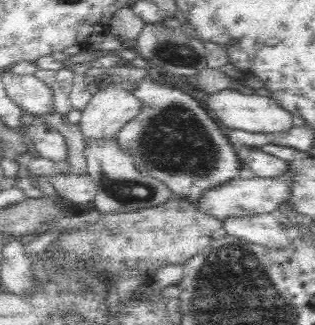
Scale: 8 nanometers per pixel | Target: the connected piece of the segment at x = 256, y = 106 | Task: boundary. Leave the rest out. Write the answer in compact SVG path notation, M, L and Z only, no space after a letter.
M221 90L207 100L207 108L215 112L215 120L223 129L241 130L253 134L285 132L292 124L292 114L285 110L275 99L256 94L241 94L233 90Z

